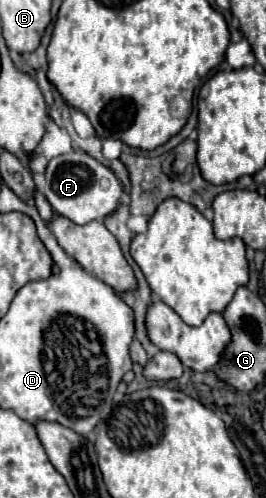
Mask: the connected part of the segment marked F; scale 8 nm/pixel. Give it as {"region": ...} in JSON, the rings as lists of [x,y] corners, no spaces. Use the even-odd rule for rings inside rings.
{"region":[[[69,152],[49,162],[43,194],[55,214],[75,224],[87,224],[93,220],[103,220],[105,216],[117,212],[119,200],[123,196],[123,186],[111,168],[97,162],[87,152]]]}

